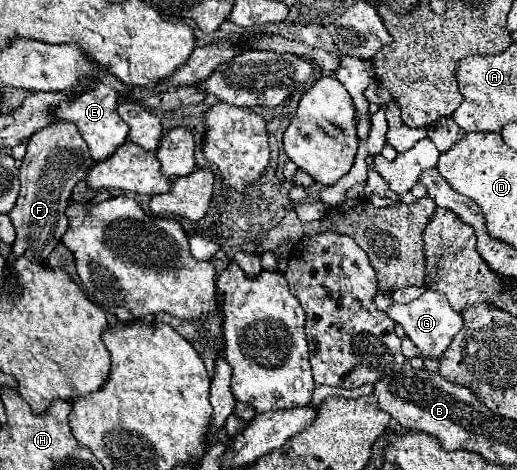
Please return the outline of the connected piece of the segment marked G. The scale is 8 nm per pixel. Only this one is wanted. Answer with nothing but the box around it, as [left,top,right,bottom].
[388,290,462,360]

